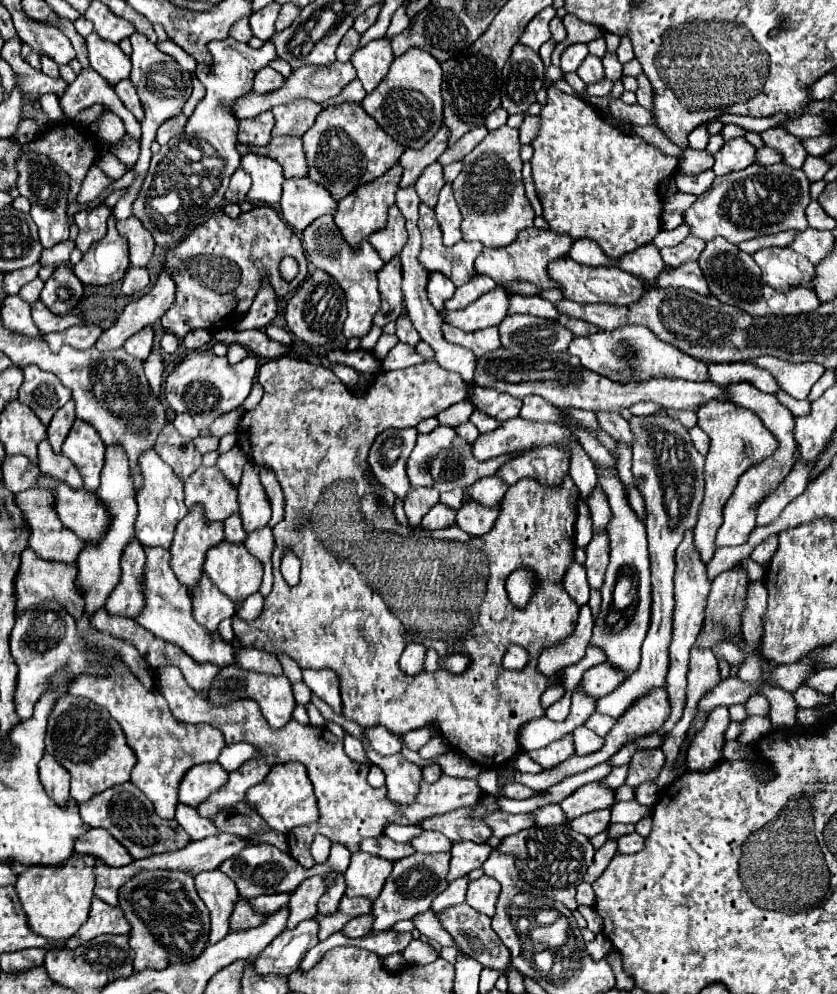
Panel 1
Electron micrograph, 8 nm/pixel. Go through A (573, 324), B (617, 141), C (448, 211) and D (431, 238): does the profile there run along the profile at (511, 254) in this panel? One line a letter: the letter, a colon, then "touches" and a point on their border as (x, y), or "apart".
A: apart
B: touches (562, 232)
C: apart
D: touches (475, 260)

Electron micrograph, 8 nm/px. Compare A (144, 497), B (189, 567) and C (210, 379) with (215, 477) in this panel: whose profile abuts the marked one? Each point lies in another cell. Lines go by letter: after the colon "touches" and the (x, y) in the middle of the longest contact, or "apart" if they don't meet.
A: touches (184, 496)
B: touches (204, 515)
C: apart

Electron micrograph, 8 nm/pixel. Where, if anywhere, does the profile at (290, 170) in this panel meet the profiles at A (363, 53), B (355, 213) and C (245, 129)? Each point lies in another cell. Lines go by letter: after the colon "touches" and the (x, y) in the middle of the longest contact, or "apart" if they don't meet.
A: apart
B: apart
C: touches (257, 146)

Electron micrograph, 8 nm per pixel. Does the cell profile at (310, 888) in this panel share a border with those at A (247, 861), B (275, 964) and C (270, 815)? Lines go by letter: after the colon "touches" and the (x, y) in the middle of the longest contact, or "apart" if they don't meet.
A: touches (302, 882)
B: touches (300, 921)
C: apart

